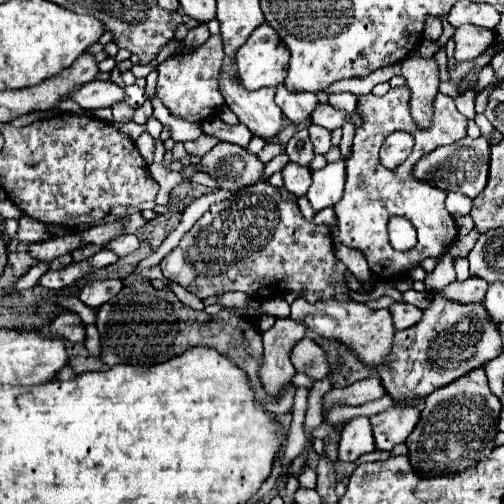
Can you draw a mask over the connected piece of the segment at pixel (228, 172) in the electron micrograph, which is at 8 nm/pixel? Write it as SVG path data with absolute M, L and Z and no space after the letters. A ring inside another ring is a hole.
M218 143L202 157L200 165L208 169L208 175L218 179L220 189L248 187L260 181L264 169L264 163L256 155L232 143Z

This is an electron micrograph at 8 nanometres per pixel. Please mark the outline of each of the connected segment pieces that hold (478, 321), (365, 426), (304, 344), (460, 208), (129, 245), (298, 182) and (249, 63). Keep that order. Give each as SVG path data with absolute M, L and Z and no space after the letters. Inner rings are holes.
M436 293L416 327L410 327L408 331L396 331L388 365L384 363L376 371L386 393L398 405L412 405L416 399L428 397L432 391L450 385L468 371L486 365L500 353L502 339L484 305L448 303L440 293Z
M354 417L350 423L344 427L342 437L340 437L340 449L338 449L338 459L344 463L356 461L360 455L374 451L372 445L372 427L368 417Z
M306 337L302 341L298 341L296 347L292 349L292 363L294 363L296 371L308 375L314 381L320 381L328 375L326 351Z
M448 193L446 197L446 209L454 215L454 217L464 217L470 213L472 209L472 199L468 199L466 195L458 195L458 193Z
M118 235L116 239L110 239L110 241L104 245L104 249L116 253L118 257L124 257L124 255L134 253L134 251L138 249L138 245L140 245L140 241L138 241L136 235Z
M286 163L286 167L282 169L282 175L284 175L284 187L300 197L300 195L306 195L310 183L312 183L312 173L308 167L302 167L298 163Z
M260 25L236 53L238 79L250 91L276 87L288 75L290 51L268 25Z

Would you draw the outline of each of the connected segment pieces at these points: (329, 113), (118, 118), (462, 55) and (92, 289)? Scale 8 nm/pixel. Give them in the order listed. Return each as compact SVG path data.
M320 103L312 115L312 123L328 129L328 131L334 131L338 127L342 127L344 123L348 121L348 113L342 111L342 109L336 109L332 107L330 103Z
M124 101L122 103L116 103L112 107L112 113L114 113L114 121L116 123L128 123L128 121L132 121L134 111L136 111L136 107L132 107L132 105L124 103Z
M464 25L456 29L454 41L456 41L454 51L456 61L474 61L478 55L484 53L484 49L490 47L490 43L496 41L496 35L494 31L488 31L484 27Z
M104 279L104 281L92 281L80 291L80 301L92 309L98 309L108 299L112 299L122 289L122 281L118 279Z

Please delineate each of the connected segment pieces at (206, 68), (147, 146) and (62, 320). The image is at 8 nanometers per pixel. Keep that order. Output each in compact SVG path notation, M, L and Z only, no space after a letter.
M220 35L210 37L196 51L168 57L166 61L162 61L156 67L156 71L158 71L156 95L170 109L172 115L186 119L190 123L202 123L206 117L214 115L220 109L220 105L224 103L224 99L218 91L218 75L220 75L222 61L224 61L224 51L222 51Z
M150 133L140 135L140 137L136 139L136 147L138 147L140 155L146 159L146 163L152 165L152 163L154 163L154 139L152 139L152 135L150 135Z
M64 311L52 321L50 333L60 337L60 339L66 339L70 343L84 343L84 339L86 339L82 319L72 311Z

